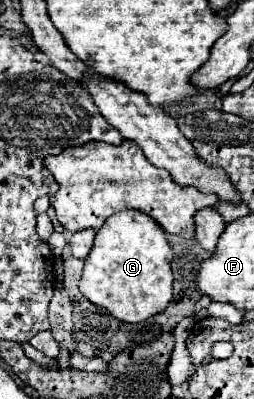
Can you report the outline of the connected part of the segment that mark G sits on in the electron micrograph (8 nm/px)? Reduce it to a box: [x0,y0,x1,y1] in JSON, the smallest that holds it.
[79,210,173,322]

